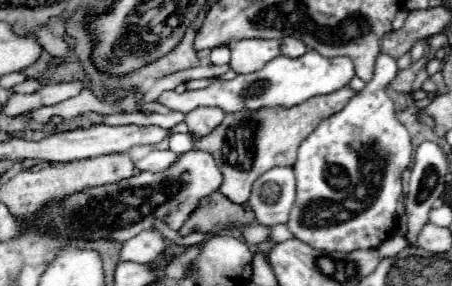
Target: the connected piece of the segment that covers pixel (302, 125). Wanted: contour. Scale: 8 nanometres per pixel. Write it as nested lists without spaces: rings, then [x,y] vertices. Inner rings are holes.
[[[340,88],[332,94],[314,96],[298,106],[290,108],[260,108],[260,110],[240,110],[234,114],[226,114],[222,124],[216,126],[210,134],[202,138],[194,138],[194,150],[210,152],[222,172],[222,186],[220,192],[228,196],[236,204],[244,204],[251,194],[252,184],[260,174],[268,172],[274,166],[294,166],[298,146],[314,132],[316,124],[336,112],[340,112],[348,100],[356,92],[346,88]],[[248,138],[255,138],[254,160],[252,158],[251,170],[248,170]]]

